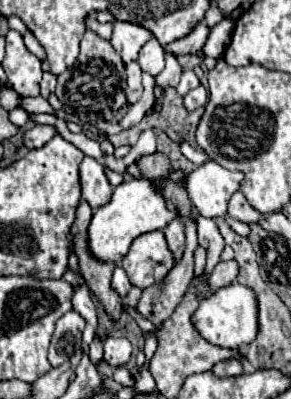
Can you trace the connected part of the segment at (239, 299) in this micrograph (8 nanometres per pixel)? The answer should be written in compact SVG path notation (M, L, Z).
M234 282L226 288L212 292L208 298L200 300L192 316L192 324L200 332L200 336L214 346L240 348L250 344L258 334L258 302L254 290Z

